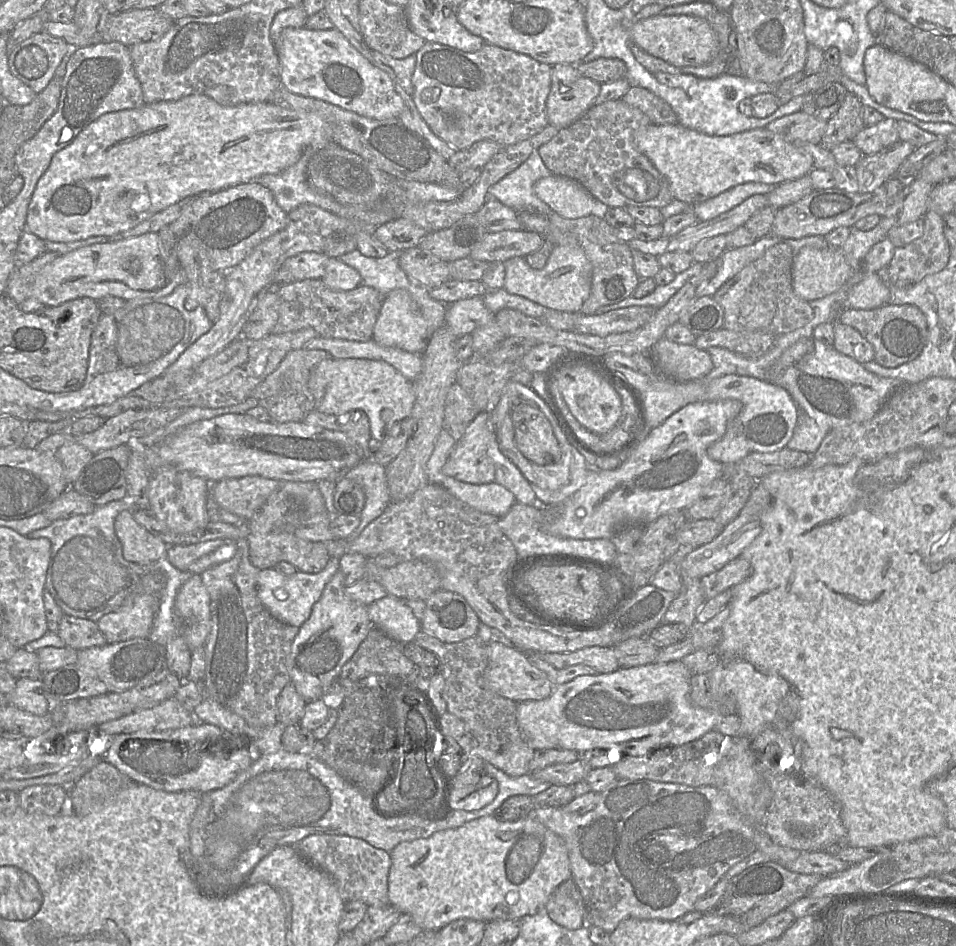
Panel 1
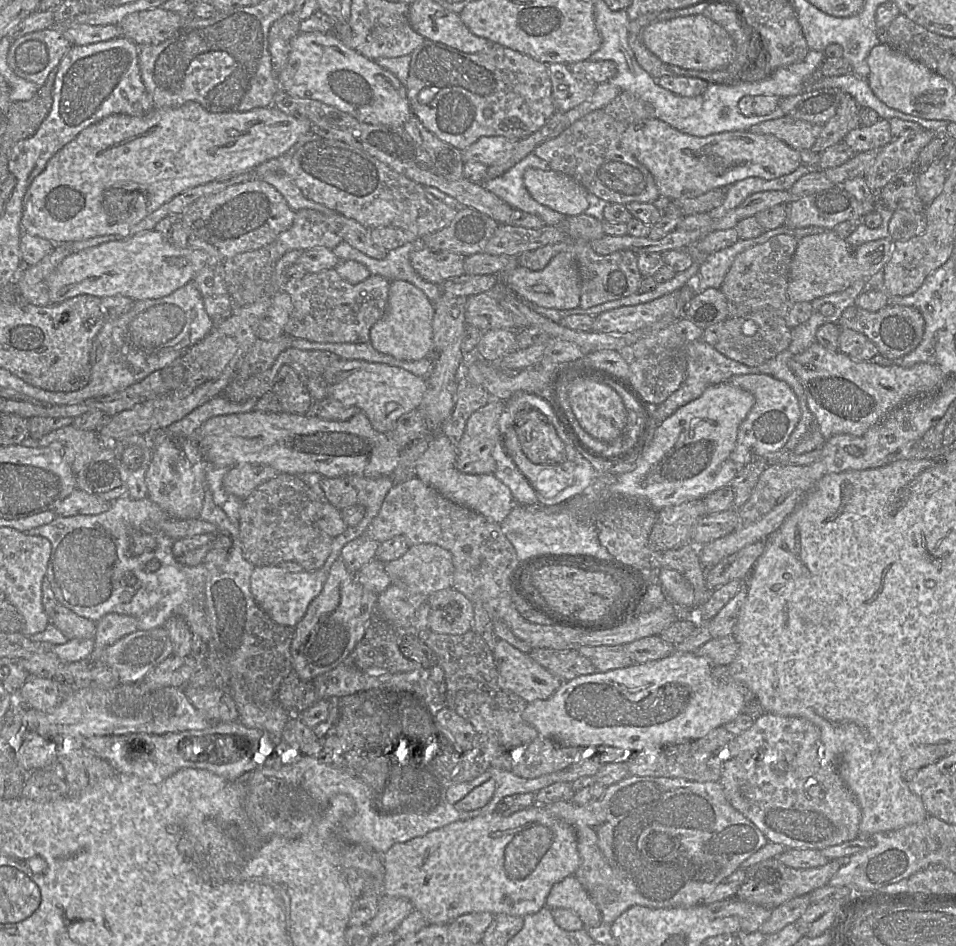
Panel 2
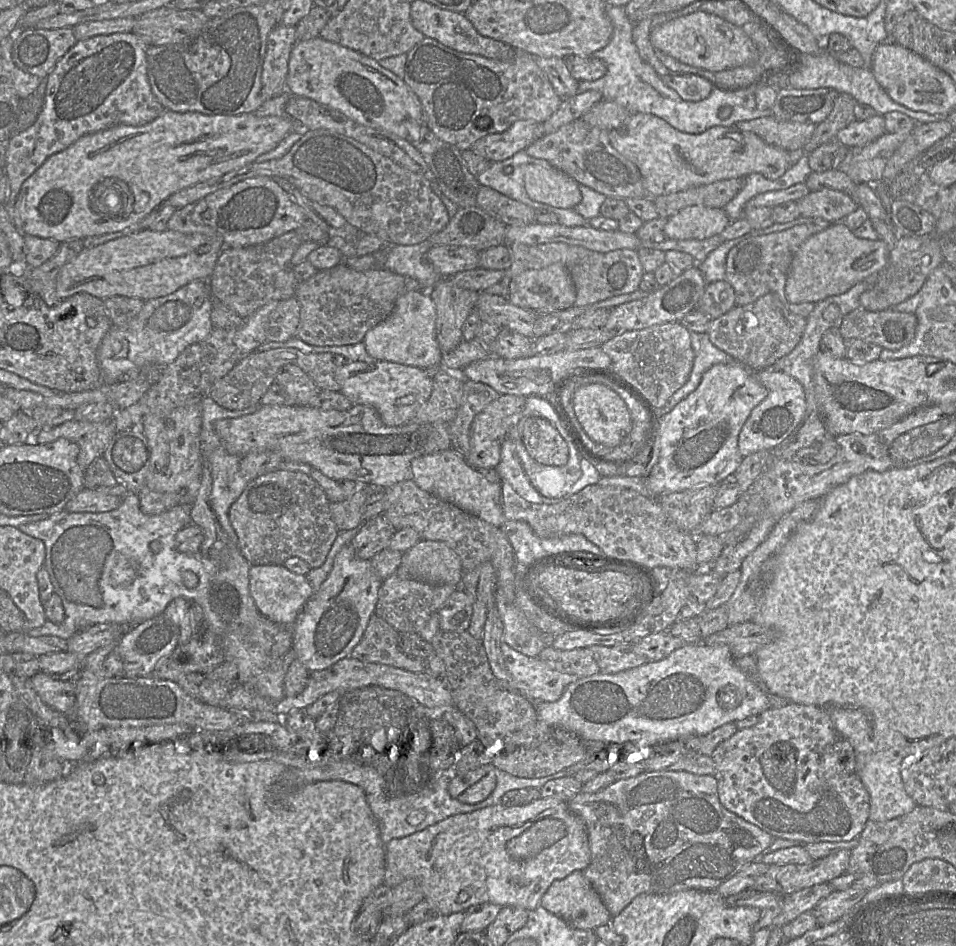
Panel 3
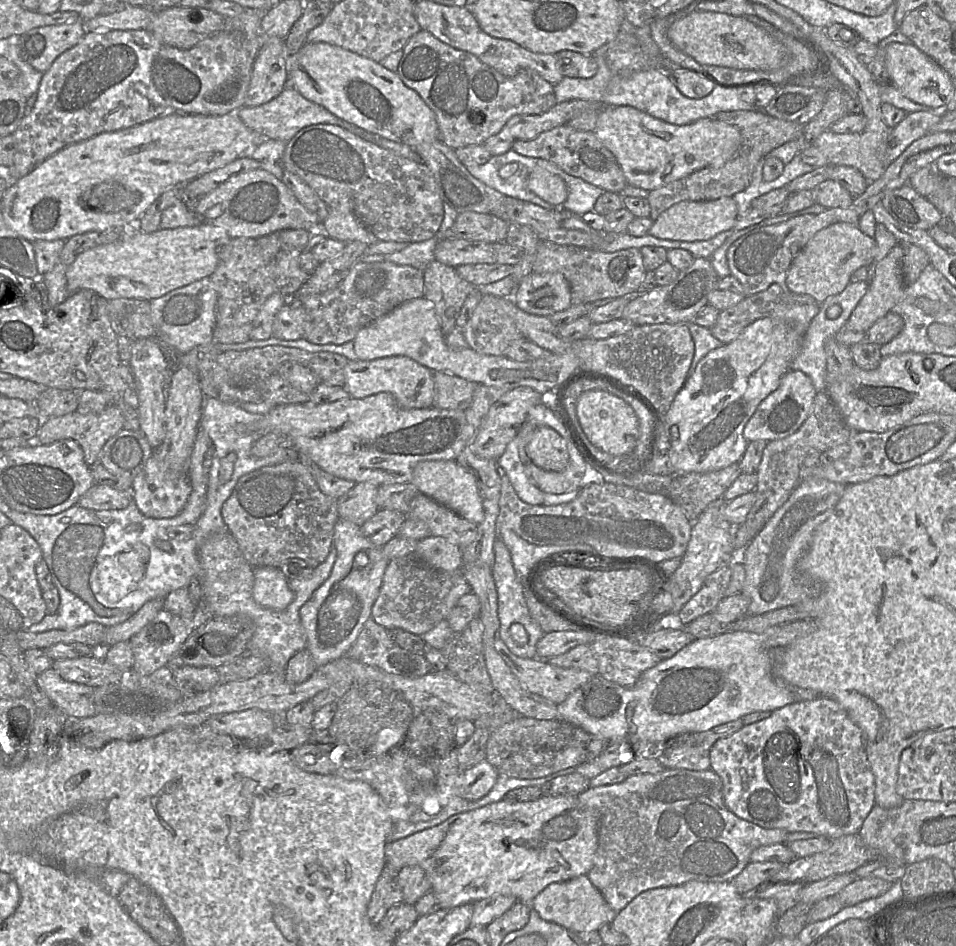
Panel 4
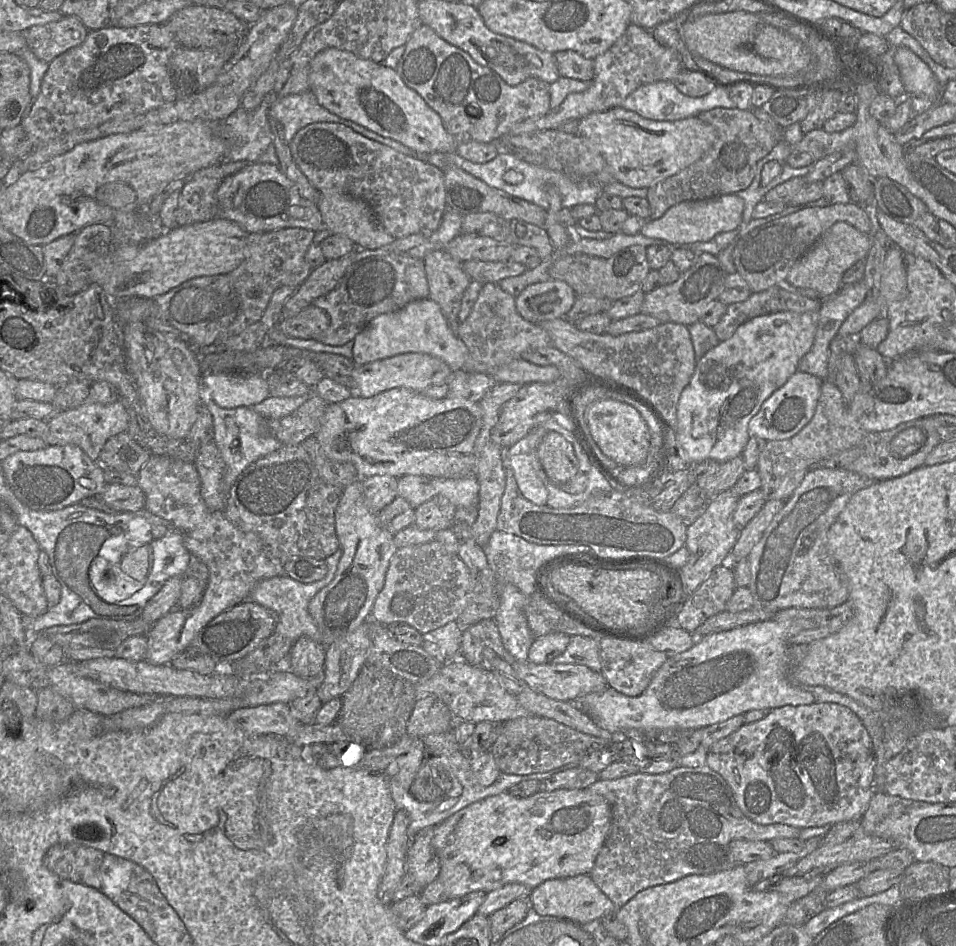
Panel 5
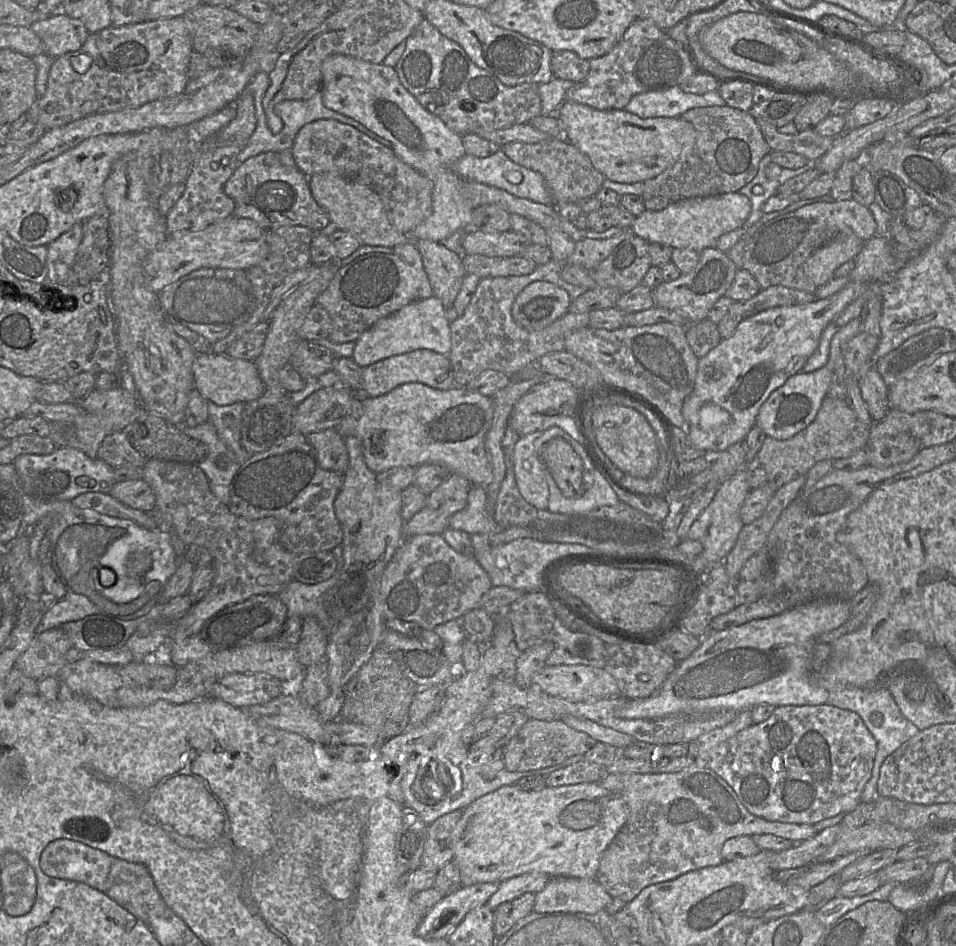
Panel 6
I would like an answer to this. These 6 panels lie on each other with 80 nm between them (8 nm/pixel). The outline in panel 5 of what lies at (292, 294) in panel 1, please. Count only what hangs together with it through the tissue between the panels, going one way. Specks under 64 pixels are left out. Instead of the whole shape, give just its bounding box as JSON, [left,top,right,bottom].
[312,252,429,346]

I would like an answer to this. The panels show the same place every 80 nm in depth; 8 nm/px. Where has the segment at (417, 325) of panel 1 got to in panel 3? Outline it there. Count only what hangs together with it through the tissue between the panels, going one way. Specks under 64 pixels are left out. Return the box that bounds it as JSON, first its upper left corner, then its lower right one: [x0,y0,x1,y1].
[362,290,443,370]

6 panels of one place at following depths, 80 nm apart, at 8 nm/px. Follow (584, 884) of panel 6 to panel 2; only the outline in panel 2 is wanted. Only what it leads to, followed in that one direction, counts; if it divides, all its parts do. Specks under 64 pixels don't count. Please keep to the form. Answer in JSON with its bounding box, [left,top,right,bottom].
[545,874,602,929]

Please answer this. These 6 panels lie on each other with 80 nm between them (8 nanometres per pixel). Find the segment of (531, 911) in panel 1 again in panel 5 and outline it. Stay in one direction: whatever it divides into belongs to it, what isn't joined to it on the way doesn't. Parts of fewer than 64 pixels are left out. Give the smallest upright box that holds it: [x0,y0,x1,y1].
[432,789,612,899]

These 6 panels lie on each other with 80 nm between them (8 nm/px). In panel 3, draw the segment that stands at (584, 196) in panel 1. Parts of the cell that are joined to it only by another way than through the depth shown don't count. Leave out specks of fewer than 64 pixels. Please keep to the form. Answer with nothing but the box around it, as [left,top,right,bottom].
[524,166,582,209]

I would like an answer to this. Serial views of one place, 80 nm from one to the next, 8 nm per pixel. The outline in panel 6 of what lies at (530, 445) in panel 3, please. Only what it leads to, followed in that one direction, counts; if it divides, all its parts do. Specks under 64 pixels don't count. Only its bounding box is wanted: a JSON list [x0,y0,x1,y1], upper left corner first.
[543,440,585,499]

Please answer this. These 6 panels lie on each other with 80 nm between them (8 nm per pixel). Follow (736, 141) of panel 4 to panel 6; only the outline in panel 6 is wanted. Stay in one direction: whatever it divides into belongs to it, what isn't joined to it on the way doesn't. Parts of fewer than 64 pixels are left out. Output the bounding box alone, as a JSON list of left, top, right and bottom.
[557,100,696,184]

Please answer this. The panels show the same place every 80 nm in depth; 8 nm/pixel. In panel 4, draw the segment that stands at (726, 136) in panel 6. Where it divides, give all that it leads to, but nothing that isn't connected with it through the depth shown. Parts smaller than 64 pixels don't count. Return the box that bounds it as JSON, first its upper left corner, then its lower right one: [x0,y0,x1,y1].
[648,110,804,222]

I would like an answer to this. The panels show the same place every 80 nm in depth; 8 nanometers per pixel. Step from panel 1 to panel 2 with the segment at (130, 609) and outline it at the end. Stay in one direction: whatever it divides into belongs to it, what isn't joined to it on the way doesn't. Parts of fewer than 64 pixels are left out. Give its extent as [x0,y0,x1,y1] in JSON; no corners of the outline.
[87,614,137,661]

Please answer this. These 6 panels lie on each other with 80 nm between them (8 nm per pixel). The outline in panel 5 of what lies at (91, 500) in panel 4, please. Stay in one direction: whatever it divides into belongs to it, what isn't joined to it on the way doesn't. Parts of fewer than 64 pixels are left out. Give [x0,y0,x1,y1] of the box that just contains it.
[100,485,145,512]

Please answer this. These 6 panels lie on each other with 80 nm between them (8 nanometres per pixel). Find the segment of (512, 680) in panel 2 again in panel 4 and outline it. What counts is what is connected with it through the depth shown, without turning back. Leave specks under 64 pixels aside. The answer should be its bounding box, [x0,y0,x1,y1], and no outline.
[494,637,593,704]

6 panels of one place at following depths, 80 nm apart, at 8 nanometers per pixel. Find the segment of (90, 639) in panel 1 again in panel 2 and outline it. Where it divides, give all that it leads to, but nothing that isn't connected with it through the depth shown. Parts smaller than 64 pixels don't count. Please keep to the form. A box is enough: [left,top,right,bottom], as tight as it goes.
[51,603,96,639]

